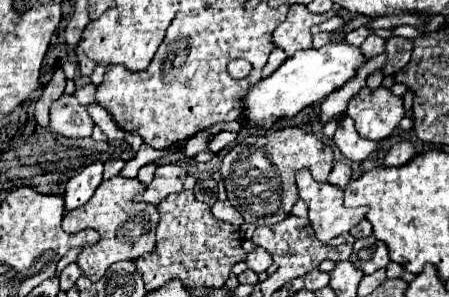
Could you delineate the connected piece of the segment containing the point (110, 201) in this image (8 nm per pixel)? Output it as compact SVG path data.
M118 175L108 181L102 181L94 197L88 201L88 205L68 211L64 215L62 227L66 233L78 233L82 229L96 229L100 233L100 243L82 249L76 261L78 267L82 269L82 275L86 275L90 281L98 281L112 263L134 261L156 247L156 225L160 215L154 205L136 201L136 195L142 191L144 185L138 179L126 179Z

